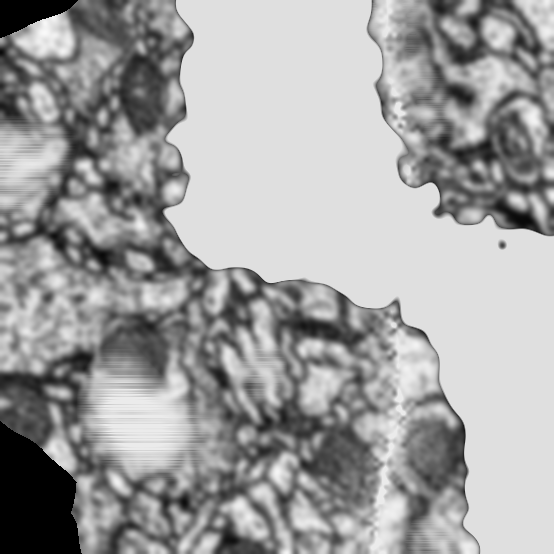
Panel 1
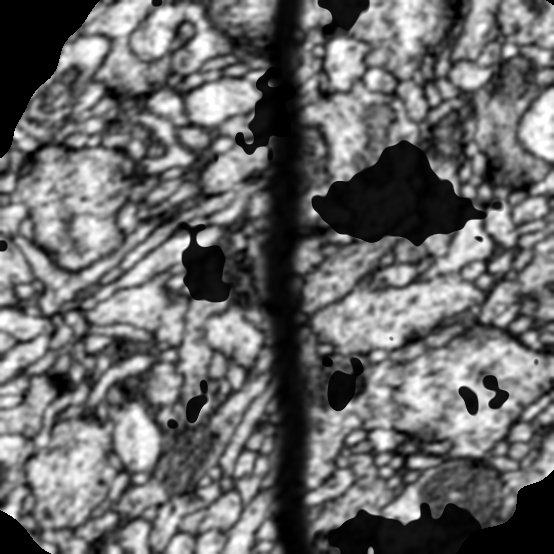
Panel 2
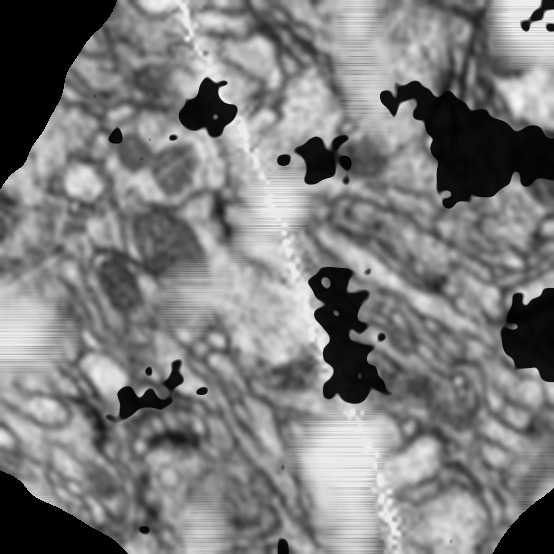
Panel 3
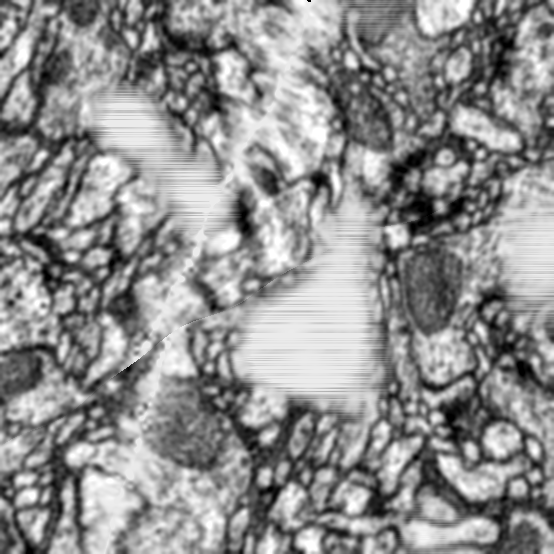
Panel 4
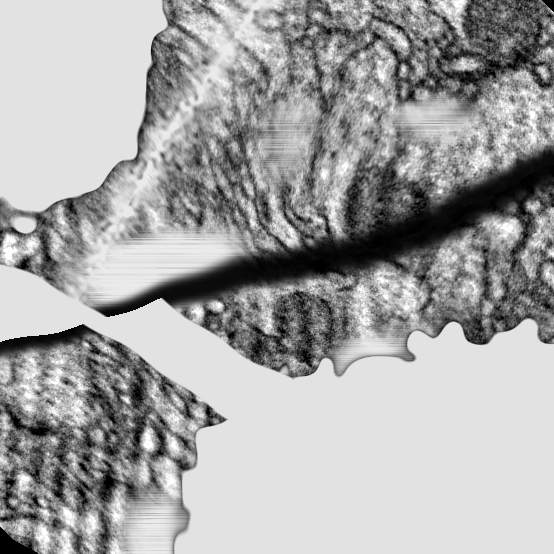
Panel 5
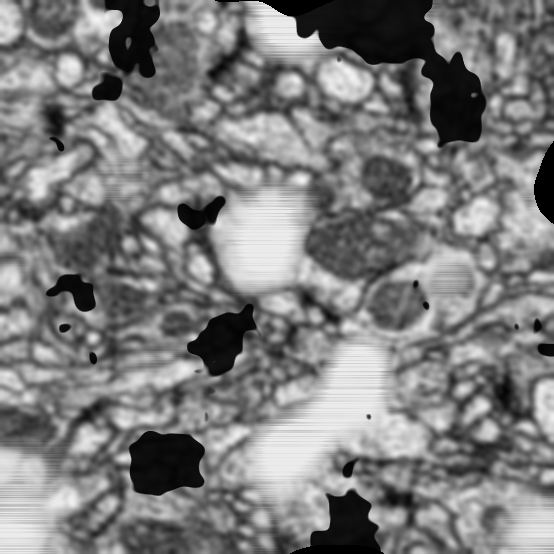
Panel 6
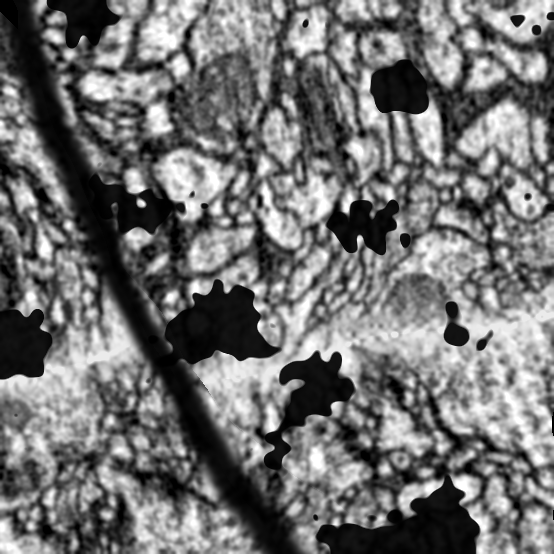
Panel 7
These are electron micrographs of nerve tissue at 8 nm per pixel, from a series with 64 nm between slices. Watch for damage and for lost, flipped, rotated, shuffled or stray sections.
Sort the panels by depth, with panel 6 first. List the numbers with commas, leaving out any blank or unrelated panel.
6, 3, 2, 5, 1, 7, 4

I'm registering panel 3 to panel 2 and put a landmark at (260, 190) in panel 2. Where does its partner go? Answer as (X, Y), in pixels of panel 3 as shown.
(205, 363)

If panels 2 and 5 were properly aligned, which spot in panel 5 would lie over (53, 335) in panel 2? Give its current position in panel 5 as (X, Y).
(39, 235)

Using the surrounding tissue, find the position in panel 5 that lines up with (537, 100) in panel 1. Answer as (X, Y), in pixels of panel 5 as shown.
(80, 548)

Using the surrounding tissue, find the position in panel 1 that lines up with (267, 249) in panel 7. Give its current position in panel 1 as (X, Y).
(319, 330)

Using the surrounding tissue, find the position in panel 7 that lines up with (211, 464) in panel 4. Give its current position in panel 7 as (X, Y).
(244, 63)

